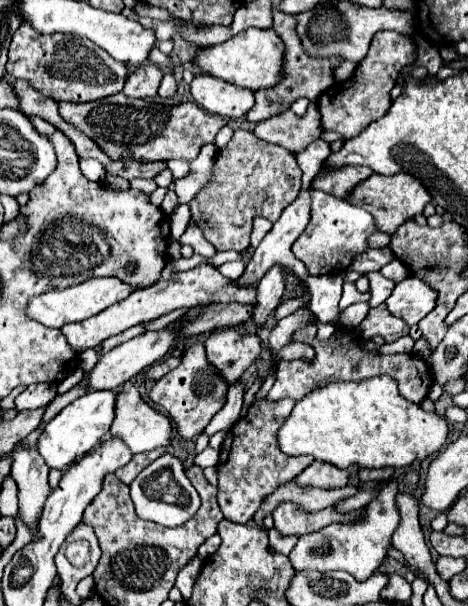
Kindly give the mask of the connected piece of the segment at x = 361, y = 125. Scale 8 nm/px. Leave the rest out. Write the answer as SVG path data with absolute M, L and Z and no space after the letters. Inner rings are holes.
M392 30L378 32L370 44L368 56L362 60L362 64L358 64L356 72L348 80L334 84L318 98L318 110L322 114L324 130L338 132L348 140L358 136L374 120L382 118L390 110L392 104L390 90L396 86L402 68L414 62L416 62L416 46L410 36ZM392 70L394 70L394 78L392 78Z

